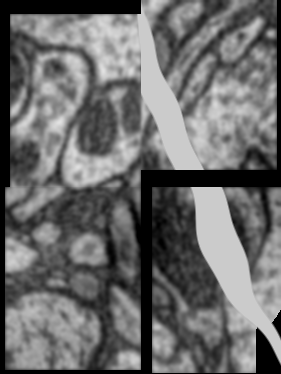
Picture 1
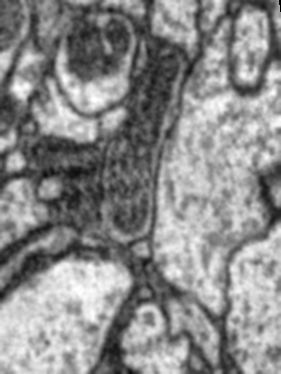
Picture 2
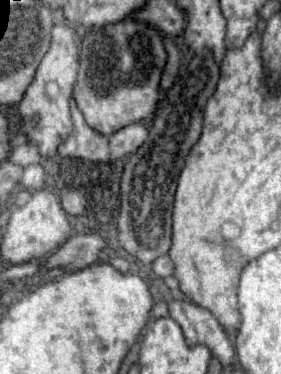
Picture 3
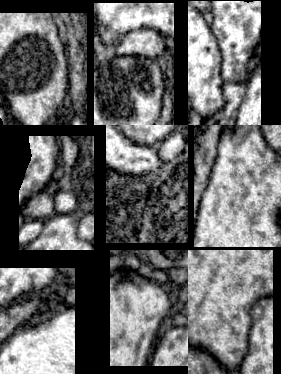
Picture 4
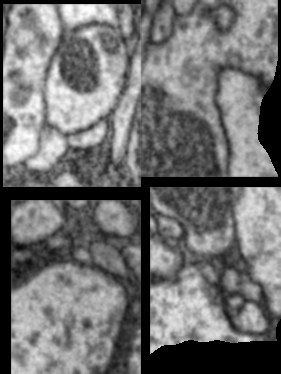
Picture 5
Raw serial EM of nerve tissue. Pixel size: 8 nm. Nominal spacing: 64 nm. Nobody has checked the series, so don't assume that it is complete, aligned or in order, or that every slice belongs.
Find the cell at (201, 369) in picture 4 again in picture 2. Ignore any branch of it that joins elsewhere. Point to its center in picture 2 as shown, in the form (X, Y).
(186, 316)

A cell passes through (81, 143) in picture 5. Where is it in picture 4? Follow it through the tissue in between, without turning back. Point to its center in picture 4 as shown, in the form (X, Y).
(174, 145)

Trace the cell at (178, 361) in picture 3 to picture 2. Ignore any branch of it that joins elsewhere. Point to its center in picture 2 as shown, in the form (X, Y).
(144, 348)

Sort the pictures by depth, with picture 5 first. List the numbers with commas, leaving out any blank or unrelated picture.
5, 1, 3, 2, 4

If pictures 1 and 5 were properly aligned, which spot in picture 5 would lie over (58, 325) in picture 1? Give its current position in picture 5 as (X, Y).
(75, 302)

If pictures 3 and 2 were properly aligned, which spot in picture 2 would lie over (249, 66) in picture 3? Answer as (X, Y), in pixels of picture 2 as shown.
(221, 46)

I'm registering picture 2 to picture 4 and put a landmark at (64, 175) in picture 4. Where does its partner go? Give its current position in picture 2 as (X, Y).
(11, 133)

